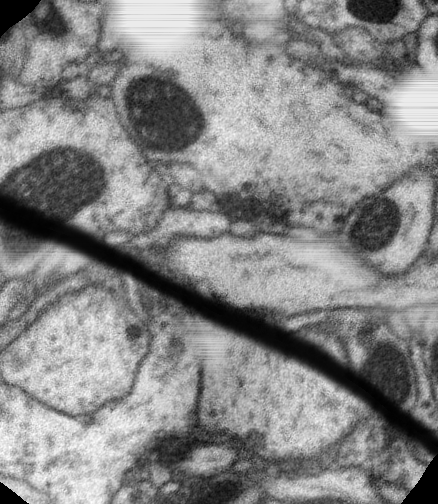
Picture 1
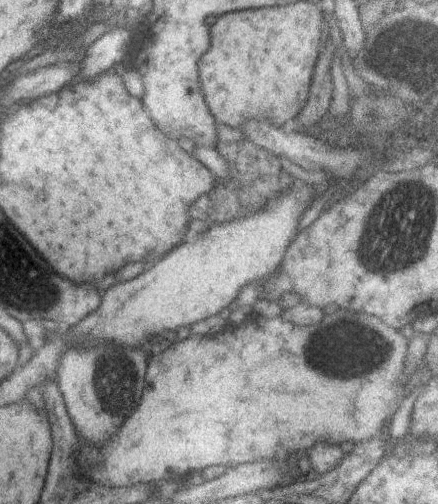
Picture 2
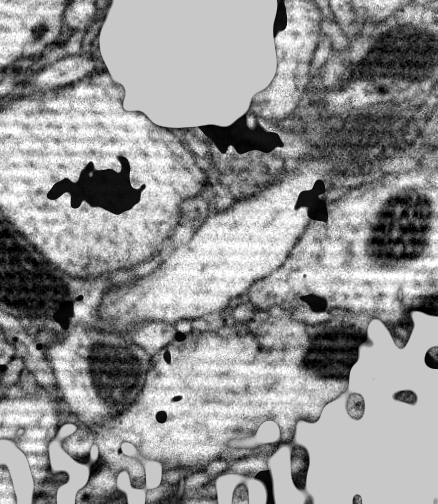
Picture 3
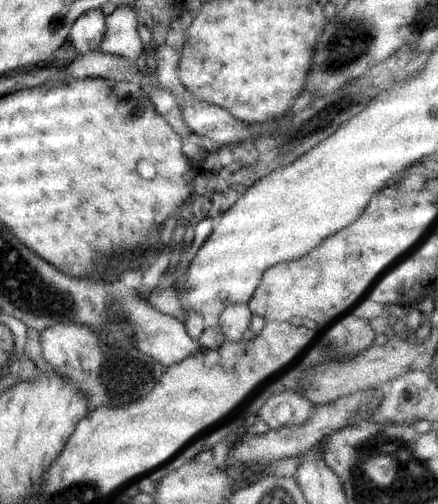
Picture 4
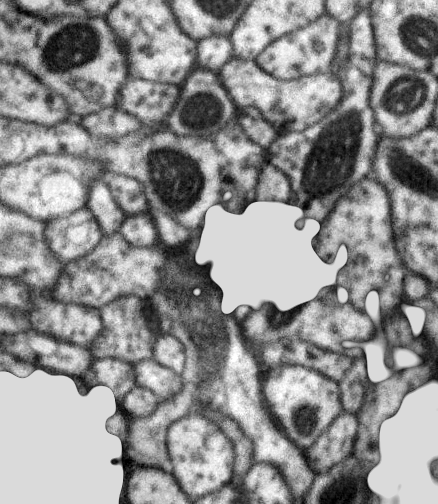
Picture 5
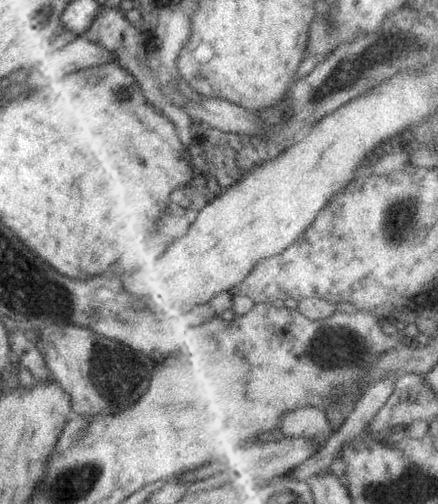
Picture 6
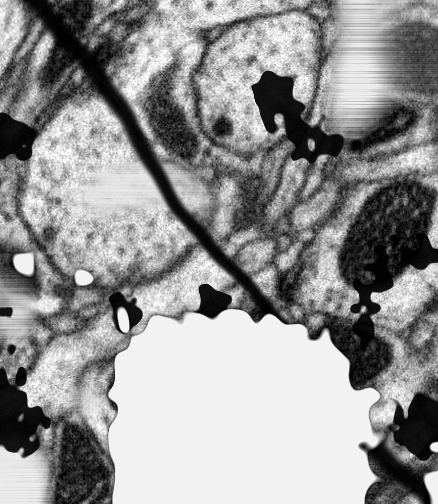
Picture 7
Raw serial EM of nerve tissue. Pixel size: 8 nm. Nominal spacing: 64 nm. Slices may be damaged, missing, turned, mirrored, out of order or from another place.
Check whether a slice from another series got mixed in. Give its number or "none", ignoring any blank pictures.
5

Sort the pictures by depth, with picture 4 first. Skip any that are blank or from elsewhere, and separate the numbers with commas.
4, 6, 3, 2, 1, 7

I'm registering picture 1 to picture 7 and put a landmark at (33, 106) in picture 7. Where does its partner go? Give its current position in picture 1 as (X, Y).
(303, 464)

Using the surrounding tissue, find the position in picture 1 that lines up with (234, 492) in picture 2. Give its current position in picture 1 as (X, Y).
(350, 67)

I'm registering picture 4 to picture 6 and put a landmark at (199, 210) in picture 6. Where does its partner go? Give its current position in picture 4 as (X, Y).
(212, 227)

